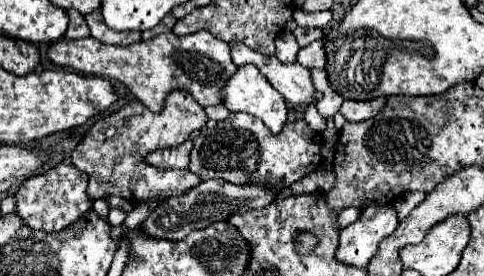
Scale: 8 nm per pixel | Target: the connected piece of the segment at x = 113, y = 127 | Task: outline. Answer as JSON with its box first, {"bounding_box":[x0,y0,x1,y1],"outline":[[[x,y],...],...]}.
{"bounding_box":[72,91,208,203],"outline":[[[170,91],[166,107],[160,113],[148,111],[140,101],[124,105],[118,113],[100,119],[82,139],[72,153],[72,165],[90,177],[88,195],[92,201],[106,195],[118,195],[130,203],[146,201],[152,197],[184,195],[190,187],[200,183],[198,175],[190,171],[166,171],[144,163],[144,157],[156,149],[176,147],[188,139],[192,131],[202,129],[208,117],[204,109],[186,95],[186,91]]]}

